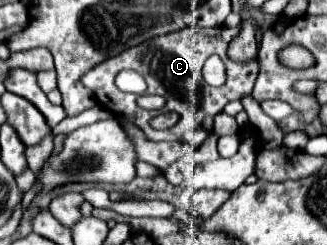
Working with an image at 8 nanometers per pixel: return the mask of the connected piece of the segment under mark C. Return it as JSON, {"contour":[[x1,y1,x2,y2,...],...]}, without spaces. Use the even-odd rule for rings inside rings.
{"contour":[[217,26,217,28,183,28,165,36,157,36,151,38,139,46,133,46,131,50,125,50,119,56,113,56,105,62,101,62,99,66,95,66,93,70,89,70,81,82,93,90,99,106,103,106,105,110,113,112,115,116,135,116,135,124,139,128,143,128,143,132,147,134,149,140,155,142,181,142,181,144,191,144,191,146,199,146,205,142,205,138,211,134,213,130,213,118,225,108,227,102,231,100,239,100,243,94,251,94,255,78,259,74,259,62,255,60,247,60,247,62,235,62,227,56,229,50,229,42,233,40,233,36,239,32,239,28,225,28,225,26],[217,54,221,56,221,60,227,66,227,82,219,88,209,86,203,76,201,76,201,68,203,62,211,56],[123,68,135,68,137,72,141,72,147,80,147,94,159,94,163,98,167,98,165,108,149,112,149,110,141,110,137,108,135,100,137,94,125,94,119,92,113,84,115,76,119,70],[163,112,177,112,181,118,179,122,169,128,169,130,153,130,147,120,151,120,157,114]]}

